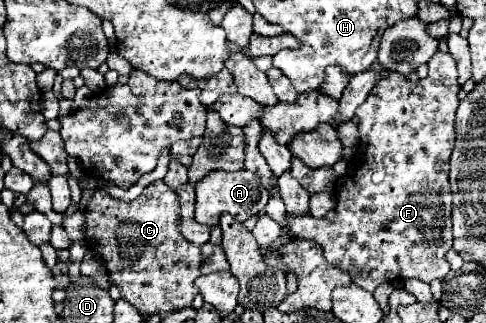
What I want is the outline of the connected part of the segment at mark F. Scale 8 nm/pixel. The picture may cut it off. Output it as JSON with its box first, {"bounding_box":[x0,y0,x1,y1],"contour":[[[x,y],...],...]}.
{"bounding_box":[287,52,459,292],"contour":[[[437,52],[431,60],[429,60],[429,76],[425,80],[419,80],[419,82],[409,82],[405,76],[397,74],[397,72],[389,72],[387,78],[379,80],[373,90],[369,92],[367,100],[357,108],[357,126],[359,126],[359,146],[357,146],[357,152],[355,152],[355,158],[349,160],[349,166],[347,166],[347,174],[339,178],[337,182],[337,188],[335,190],[335,198],[337,198],[337,204],[335,204],[335,212],[337,212],[337,218],[335,222],[329,222],[329,220],[318,220],[310,214],[303,216],[287,216],[287,228],[297,236],[297,238],[307,238],[307,240],[313,240],[315,244],[319,244],[323,248],[323,256],[325,260],[351,274],[351,280],[353,284],[373,292],[379,284],[383,282],[393,282],[397,278],[419,278],[423,282],[431,282],[431,280],[443,280],[445,274],[449,272],[449,262],[445,260],[445,254],[447,250],[451,250],[451,244],[453,244],[453,234],[451,234],[451,190],[449,190],[449,156],[451,156],[451,150],[453,150],[453,144],[455,144],[455,112],[457,112],[457,106],[459,106],[459,98],[457,98],[457,92],[459,92],[459,84],[457,84],[457,64],[455,60],[449,56],[449,52]]]}

